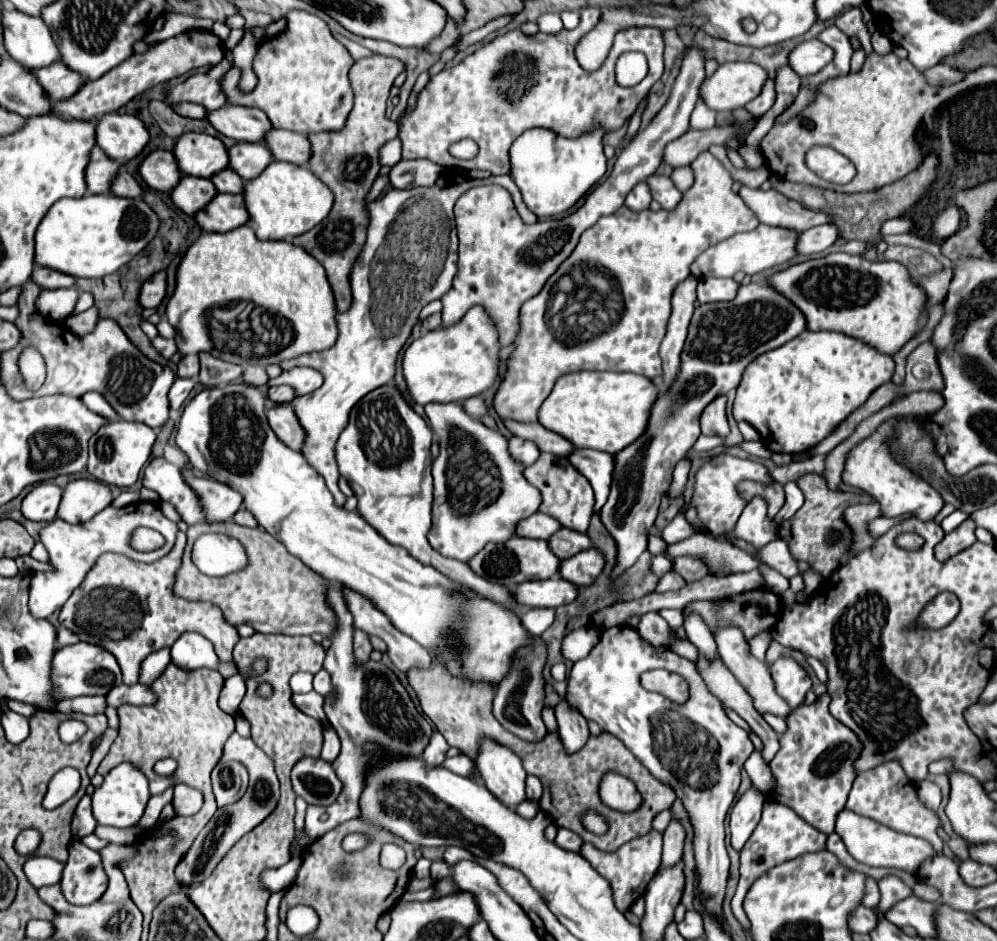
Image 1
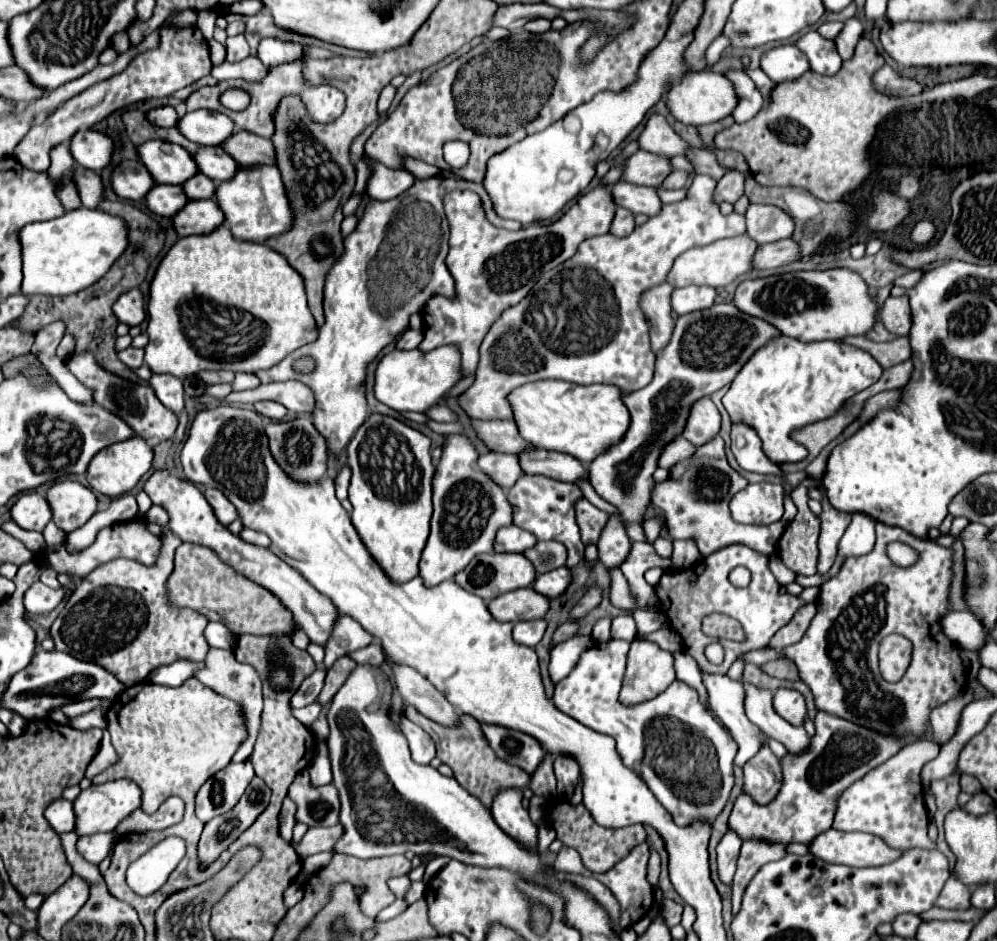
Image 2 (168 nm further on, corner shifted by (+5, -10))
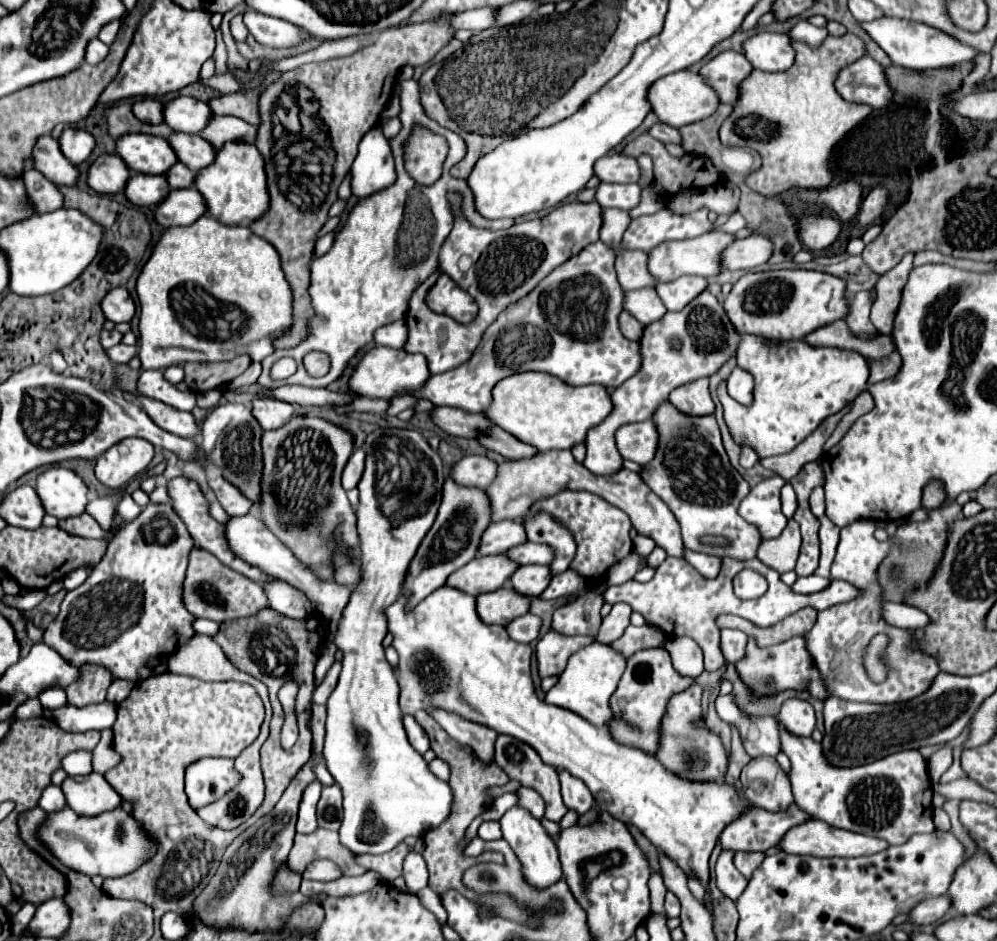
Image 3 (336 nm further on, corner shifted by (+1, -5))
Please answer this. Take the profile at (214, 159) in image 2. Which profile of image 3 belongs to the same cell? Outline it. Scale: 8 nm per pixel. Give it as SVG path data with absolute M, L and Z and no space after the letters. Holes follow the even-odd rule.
M175 133L173 137L169 137L169 141L171 141L171 145L175 145L179 161L185 163L187 167L191 167L191 171L195 171L195 173L199 173L201 169L215 163L217 149L199 135Z

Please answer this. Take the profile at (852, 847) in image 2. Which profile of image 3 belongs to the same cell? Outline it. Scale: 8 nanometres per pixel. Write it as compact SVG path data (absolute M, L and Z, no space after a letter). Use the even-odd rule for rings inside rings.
M811 819L807 823L787 831L787 835L781 841L781 849L785 853L813 855L813 857L863 857L863 855L875 855L879 851L885 851L887 847L889 847L889 843L883 839L845 831L845 829L835 829L835 827L831 827L819 819Z

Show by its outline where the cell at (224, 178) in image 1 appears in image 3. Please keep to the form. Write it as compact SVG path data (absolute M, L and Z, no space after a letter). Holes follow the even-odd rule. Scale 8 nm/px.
M177 163L177 167L171 167L171 171L165 177L171 183L171 189L187 189L195 185L195 173L183 163Z

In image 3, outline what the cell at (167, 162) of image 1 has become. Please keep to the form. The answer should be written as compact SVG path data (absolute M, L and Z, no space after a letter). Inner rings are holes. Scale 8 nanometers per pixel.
M101 155L89 169L87 183L97 193L121 193L131 179L131 171L119 155Z

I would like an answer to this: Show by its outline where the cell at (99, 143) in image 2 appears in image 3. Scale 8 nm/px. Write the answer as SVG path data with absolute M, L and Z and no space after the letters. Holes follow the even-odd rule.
M67 129L59 137L59 147L71 163L83 163L91 157L95 149L95 137L83 129Z

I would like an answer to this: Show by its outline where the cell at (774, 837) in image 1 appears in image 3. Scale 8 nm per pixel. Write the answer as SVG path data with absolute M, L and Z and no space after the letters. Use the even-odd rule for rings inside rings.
M739 851L735 853L735 867L743 873L743 877L751 877L753 871L763 863L765 853L761 851Z

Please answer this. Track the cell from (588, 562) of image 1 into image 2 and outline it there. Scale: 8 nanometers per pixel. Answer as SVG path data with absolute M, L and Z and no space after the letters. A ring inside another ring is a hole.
M563 566L563 568L557 568L557 570L545 572L545 574L537 574L535 584L531 584L531 588L535 592L547 596L547 598L555 598L569 586L569 582L571 582L571 574Z

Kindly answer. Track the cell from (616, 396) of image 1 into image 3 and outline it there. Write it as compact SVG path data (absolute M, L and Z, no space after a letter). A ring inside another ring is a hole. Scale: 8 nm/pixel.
M519 373L501 379L493 389L493 403L485 415L517 439L539 447L539 451L573 449L585 443L587 431L597 427L613 411L611 397L603 385L573 387L549 373Z

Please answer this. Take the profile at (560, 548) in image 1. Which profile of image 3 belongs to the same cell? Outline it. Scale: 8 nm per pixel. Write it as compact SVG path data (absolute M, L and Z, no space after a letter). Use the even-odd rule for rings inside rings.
M523 543L511 551L507 551L507 555L515 561L519 561L521 565L551 565L555 559L555 549L545 545L545 543Z

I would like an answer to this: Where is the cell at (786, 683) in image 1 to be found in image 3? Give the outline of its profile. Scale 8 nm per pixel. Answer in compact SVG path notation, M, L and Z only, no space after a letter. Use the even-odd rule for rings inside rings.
M787 699L779 711L779 719L787 731L799 737L807 737L815 729L815 711L803 699Z

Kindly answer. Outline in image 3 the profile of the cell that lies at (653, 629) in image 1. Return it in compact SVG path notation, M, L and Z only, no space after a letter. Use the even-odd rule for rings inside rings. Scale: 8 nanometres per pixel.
M663 647L641 649L627 659L627 669L619 681L617 691L611 697L611 709L615 711L615 719L611 721L611 733L623 741L623 745L633 745L649 755L657 751L659 739L659 723L665 711L665 703L671 695L687 689L693 679L679 675L673 665L671 657Z

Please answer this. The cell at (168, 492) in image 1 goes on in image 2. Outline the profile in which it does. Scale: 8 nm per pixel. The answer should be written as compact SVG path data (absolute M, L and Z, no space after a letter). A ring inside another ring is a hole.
M161 470L161 472L155 472L147 480L145 492L153 500L153 504L163 506L167 510L169 528L183 542L193 542L193 544L211 548L237 574L243 574L245 578L267 588L269 592L275 592L275 596L285 604L285 608L291 610L293 618L299 622L301 630L309 636L309 640L325 646L339 612L337 612L335 604L331 604L331 600L327 596L323 596L321 592L311 588L311 584L307 584L307 580L303 580L303 576L299 576L299 572L295 572L289 564L283 564L283 560L279 560L271 550L247 544L247 542L239 540L239 536L231 534L223 524L219 524L219 520L213 514L213 508L209 506L205 496L199 492L199 488L193 482L173 476L169 470Z

